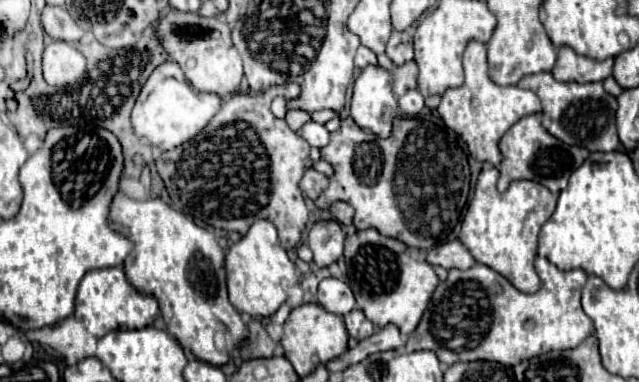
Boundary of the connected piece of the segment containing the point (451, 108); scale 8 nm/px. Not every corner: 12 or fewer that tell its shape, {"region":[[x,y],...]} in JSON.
{"region":[[487,47],[463,53],[465,83],[437,107],[477,161],[495,167],[499,141],[541,111],[533,91],[487,75]]}

